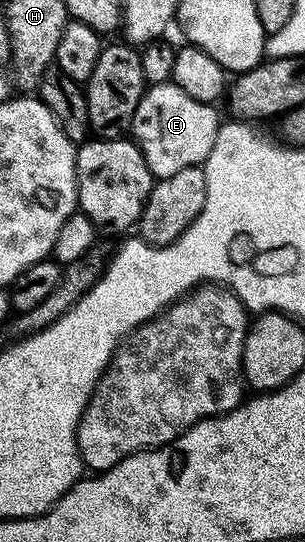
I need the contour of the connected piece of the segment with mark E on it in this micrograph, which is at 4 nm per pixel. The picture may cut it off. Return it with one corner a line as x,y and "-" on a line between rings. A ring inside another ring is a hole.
173,81
155,87
147,86
140,97
140,105
136,105
130,131
155,180
172,177
172,173
180,173
180,169
205,164
212,153
212,145
216,145
220,126
220,118
214,110
211,104
192,101
192,97
188,97
188,93
184,93
184,89
177,87

